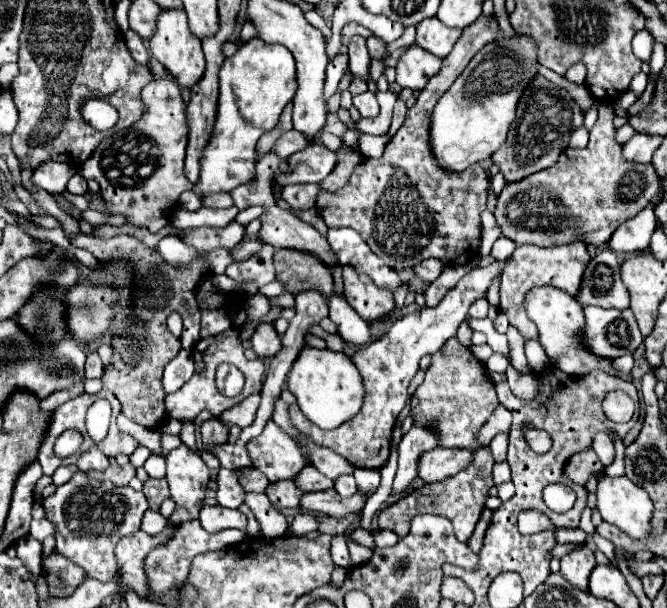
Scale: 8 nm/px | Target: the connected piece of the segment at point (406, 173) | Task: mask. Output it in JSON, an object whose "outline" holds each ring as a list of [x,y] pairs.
{"outline":[[[480,16],[472,26],[464,28],[460,40],[454,44],[452,52],[442,60],[440,72],[424,86],[420,96],[416,98],[416,104],[408,110],[406,120],[402,128],[392,136],[392,140],[386,144],[386,150],[380,158],[364,158],[352,172],[348,184],[336,192],[320,190],[316,198],[316,210],[324,218],[328,228],[348,226],[360,232],[364,242],[372,248],[372,252],[382,258],[390,268],[412,268],[414,264],[420,264],[426,258],[436,258],[442,264],[450,266],[462,266],[470,264],[478,256],[480,248],[480,212],[486,208],[486,198],[490,190],[488,174],[478,164],[472,164],[464,172],[446,172],[444,168],[438,168],[438,160],[430,148],[430,120],[432,110],[438,102],[438,98],[450,88],[452,80],[460,76],[460,72],[468,66],[468,62],[474,58],[474,54],[484,48],[488,42],[496,40],[502,34],[498,28],[496,16]]]}

